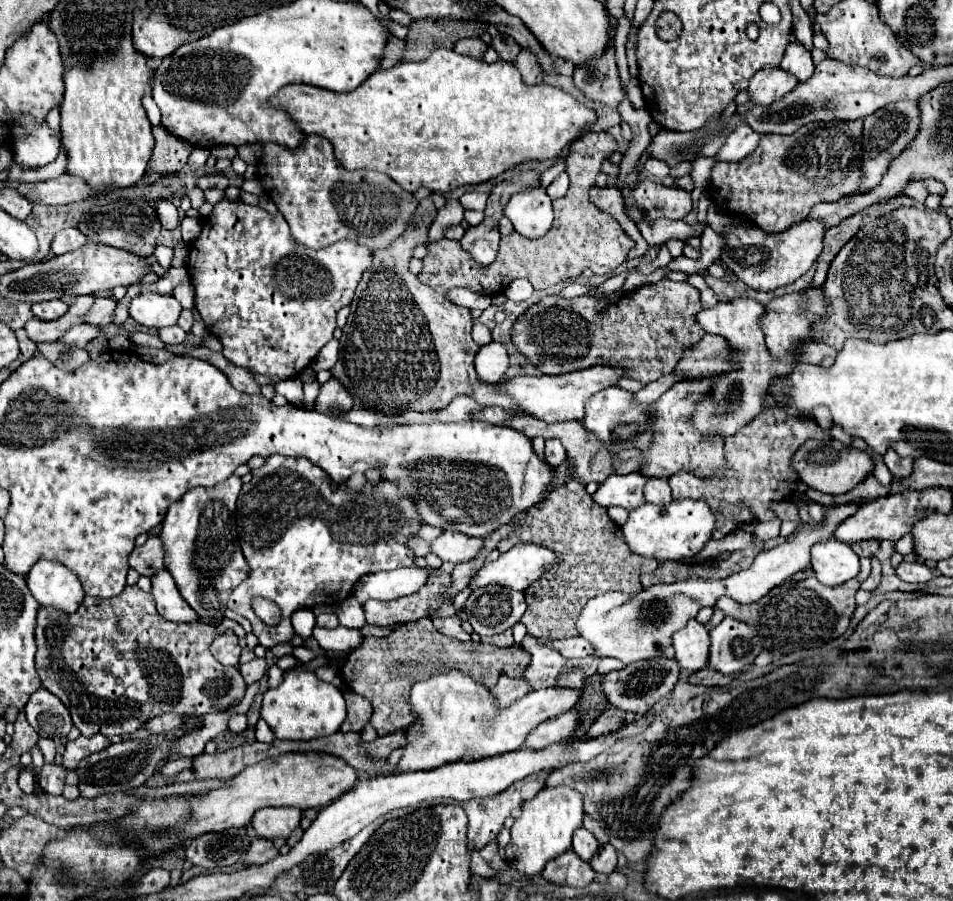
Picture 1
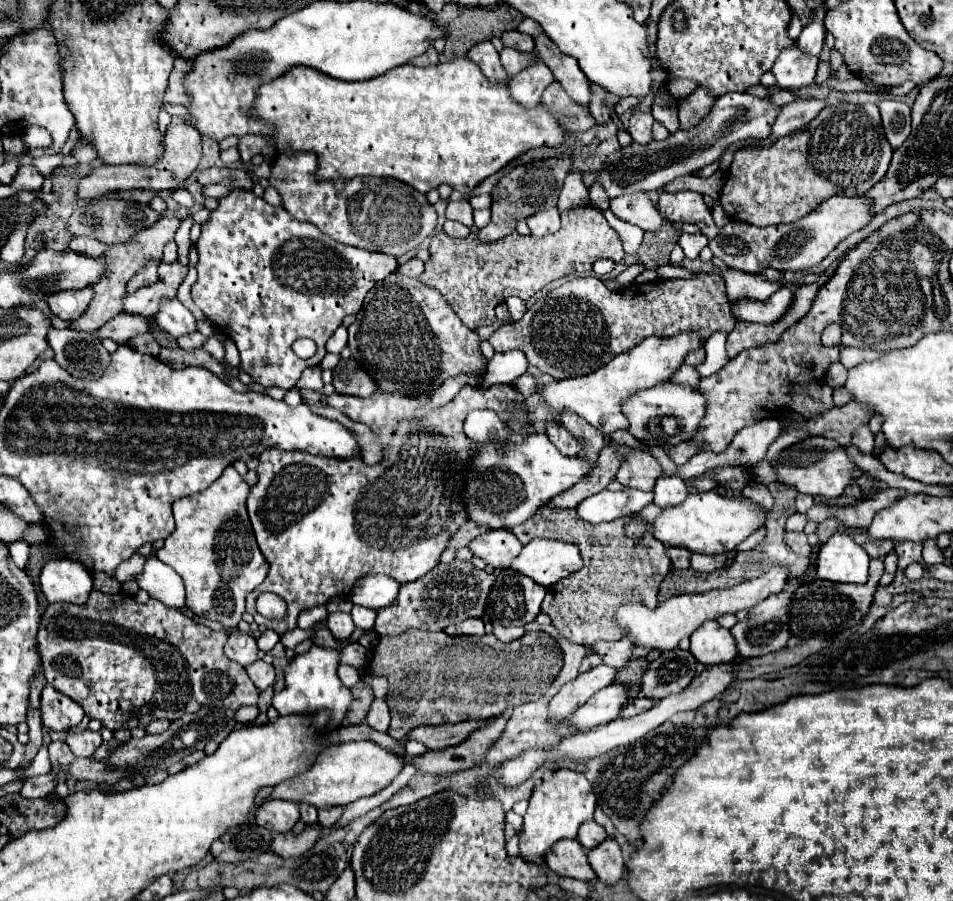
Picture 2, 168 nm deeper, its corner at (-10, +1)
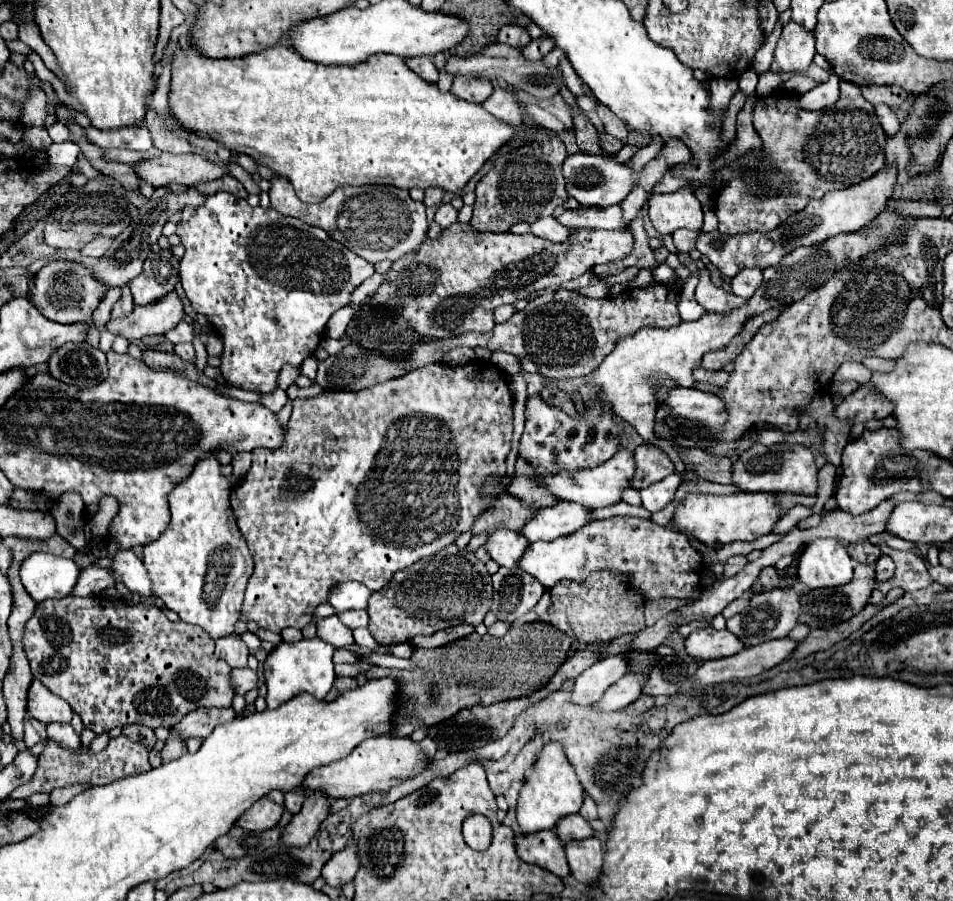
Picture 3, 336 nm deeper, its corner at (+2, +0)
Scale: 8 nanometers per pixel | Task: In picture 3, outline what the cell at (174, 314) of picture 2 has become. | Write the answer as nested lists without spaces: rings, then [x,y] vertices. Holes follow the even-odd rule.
[[[181,321],[175,329],[171,329],[167,335],[165,335],[171,343],[191,343],[195,339],[195,327]]]

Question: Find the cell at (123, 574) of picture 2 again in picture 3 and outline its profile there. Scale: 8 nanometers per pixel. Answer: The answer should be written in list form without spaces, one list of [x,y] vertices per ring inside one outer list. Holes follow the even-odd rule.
[[[91,565],[91,567],[81,569],[77,585],[73,587],[71,595],[91,597],[91,595],[99,595],[103,589],[113,587],[113,585],[115,585],[115,579],[113,579],[113,575],[107,569]]]

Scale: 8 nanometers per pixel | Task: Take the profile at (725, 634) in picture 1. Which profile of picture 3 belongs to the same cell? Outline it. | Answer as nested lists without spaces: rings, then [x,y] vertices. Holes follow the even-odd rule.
[[[791,587],[785,589],[771,589],[759,595],[751,597],[751,611],[749,613],[739,613],[731,619],[727,619],[727,629],[735,633],[747,647],[749,645],[759,645],[771,639],[781,639],[787,637],[789,631],[797,625],[797,617],[801,613],[801,603],[799,603],[799,593]]]

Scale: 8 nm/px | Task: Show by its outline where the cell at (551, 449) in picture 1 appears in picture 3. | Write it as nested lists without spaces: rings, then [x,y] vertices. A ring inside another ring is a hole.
[[[529,395],[525,403],[525,431],[519,443],[519,457],[537,465],[541,473],[561,473],[561,469],[577,473],[577,469],[597,467],[609,461],[621,445],[621,433],[621,423],[609,413],[609,409],[605,409],[605,401],[597,395],[589,399],[585,413],[575,415],[567,415],[565,411],[547,405],[541,395]]]

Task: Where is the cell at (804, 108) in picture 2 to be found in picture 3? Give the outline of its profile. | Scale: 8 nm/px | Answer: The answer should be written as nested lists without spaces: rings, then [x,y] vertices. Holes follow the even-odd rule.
[[[831,73],[827,83],[817,85],[815,89],[811,89],[809,93],[799,97],[799,105],[803,109],[825,109],[829,105],[833,105],[839,99],[839,77],[835,73]]]

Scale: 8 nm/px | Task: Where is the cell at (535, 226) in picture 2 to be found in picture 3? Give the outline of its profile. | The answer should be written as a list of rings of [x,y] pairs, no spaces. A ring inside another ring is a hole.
[[[543,217],[531,225],[531,233],[543,239],[549,239],[553,243],[561,243],[561,241],[567,241],[571,229],[563,227],[555,217]]]

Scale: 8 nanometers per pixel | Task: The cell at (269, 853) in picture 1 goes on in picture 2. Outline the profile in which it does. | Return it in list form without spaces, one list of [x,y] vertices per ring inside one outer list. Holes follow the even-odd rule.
[[[315,824],[315,826],[307,826],[299,836],[295,836],[291,832],[275,834],[273,844],[271,844],[271,852],[281,856],[281,858],[301,856],[319,840],[319,830],[321,830],[321,826]]]

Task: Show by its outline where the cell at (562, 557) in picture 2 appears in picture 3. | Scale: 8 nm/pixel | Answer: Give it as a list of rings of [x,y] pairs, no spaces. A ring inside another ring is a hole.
[[[611,517],[593,521],[577,533],[569,533],[569,537],[531,543],[519,567],[539,579],[547,589],[561,583],[561,579],[581,583],[591,571],[611,571],[631,581],[629,585],[637,589],[645,601],[653,601],[657,597],[693,597],[693,591],[699,589],[703,557],[691,547],[689,539],[673,527],[661,527],[637,517]]]

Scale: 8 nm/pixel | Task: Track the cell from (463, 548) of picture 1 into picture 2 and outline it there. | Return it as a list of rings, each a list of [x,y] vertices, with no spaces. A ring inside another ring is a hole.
[[[489,530],[473,538],[467,548],[473,552],[473,556],[483,558],[493,568],[509,568],[511,560],[523,546],[509,530]]]

